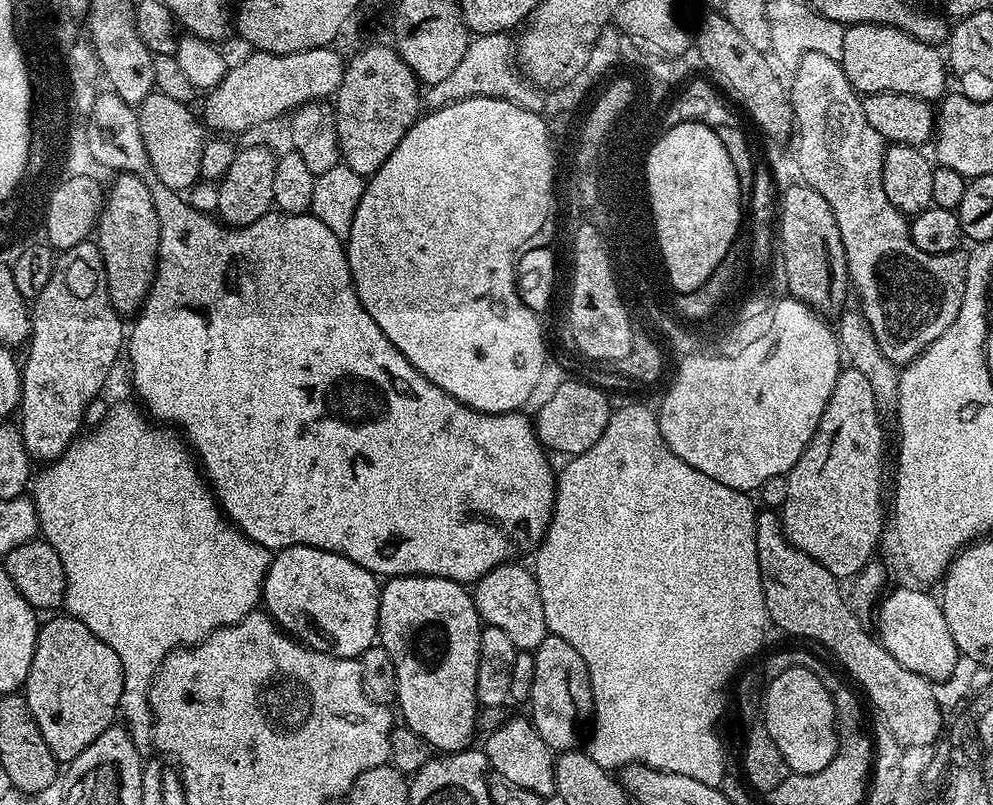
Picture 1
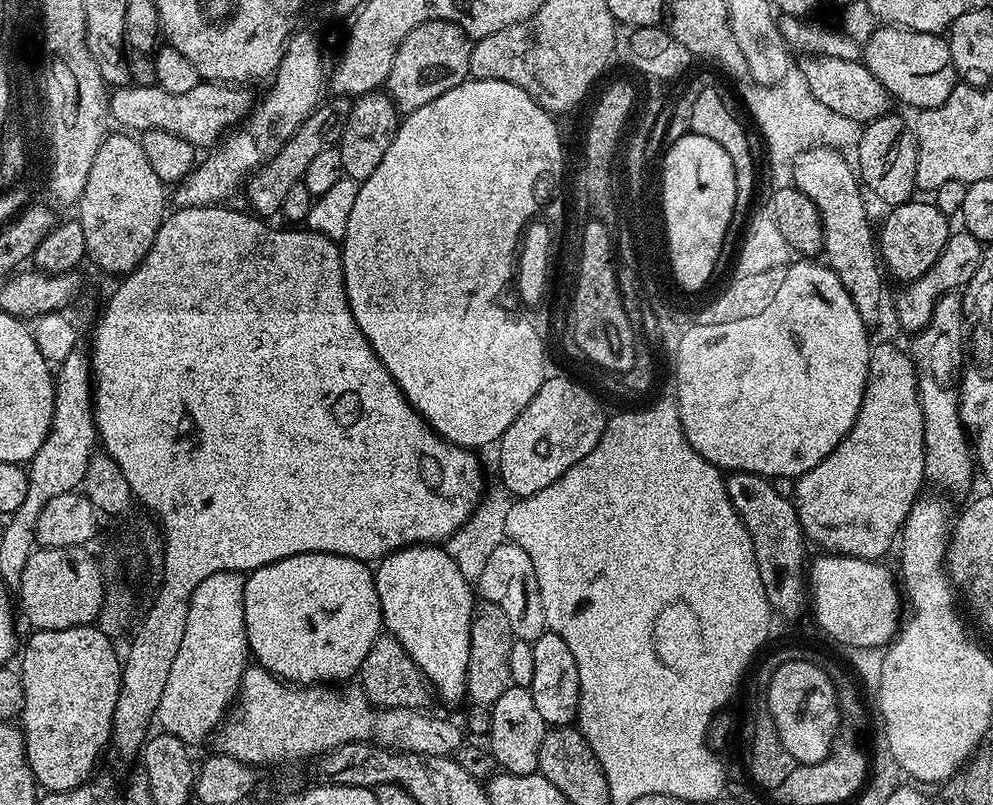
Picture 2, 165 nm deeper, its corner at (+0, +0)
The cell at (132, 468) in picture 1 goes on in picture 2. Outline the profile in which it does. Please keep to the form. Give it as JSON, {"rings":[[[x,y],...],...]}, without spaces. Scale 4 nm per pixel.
{"rings":[[[219,572],[201,582],[188,600],[188,617],[182,626],[182,646],[178,646],[178,658],[174,658],[174,666],[170,666],[170,678],[166,678],[166,690],[162,690],[156,720],[163,731],[189,746],[202,743],[211,732],[213,735],[237,699],[240,679],[244,677],[244,669],[250,660],[244,625],[244,582],[245,577],[239,572]]]}

